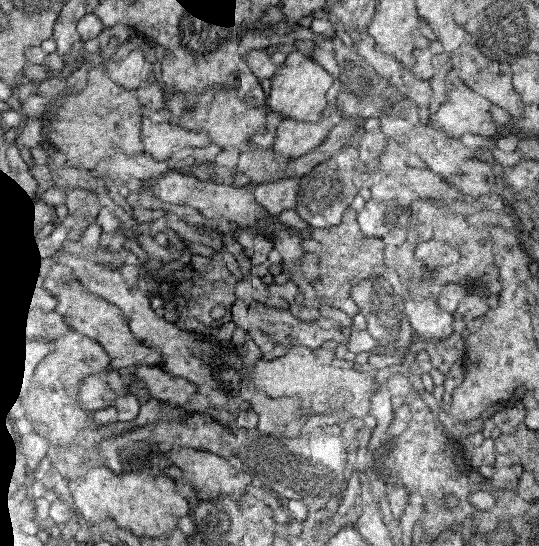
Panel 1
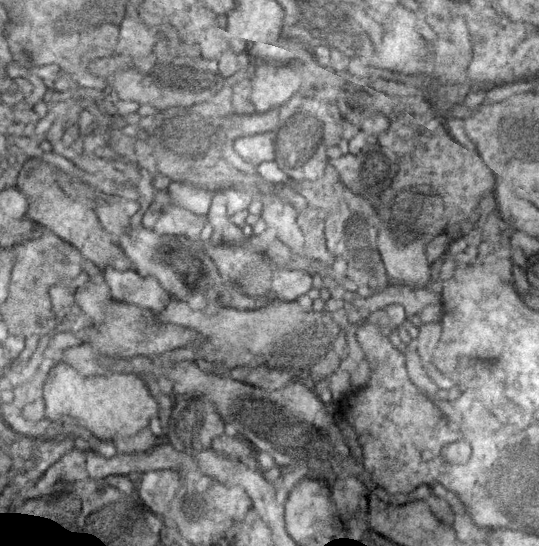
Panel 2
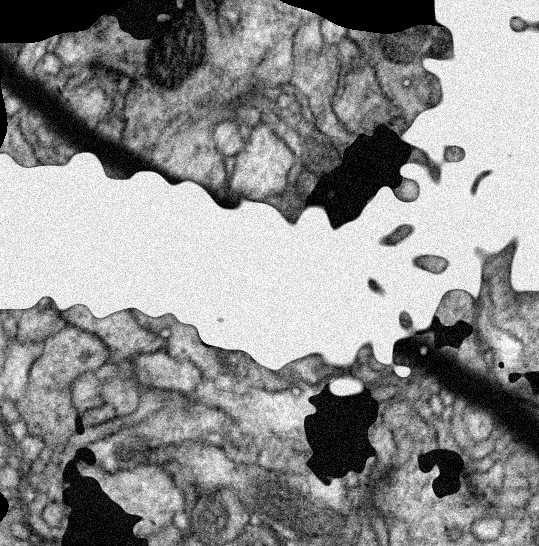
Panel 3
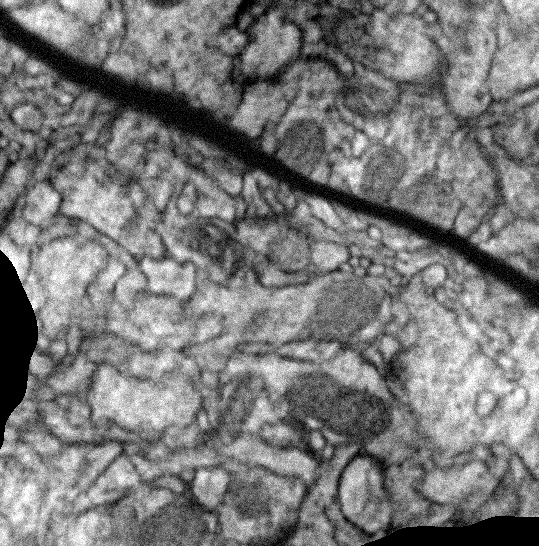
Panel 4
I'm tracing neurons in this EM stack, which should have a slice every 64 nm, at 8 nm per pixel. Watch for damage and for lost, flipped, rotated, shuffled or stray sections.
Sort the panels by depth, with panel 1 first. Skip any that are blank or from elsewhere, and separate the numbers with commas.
1, 3, 2, 4

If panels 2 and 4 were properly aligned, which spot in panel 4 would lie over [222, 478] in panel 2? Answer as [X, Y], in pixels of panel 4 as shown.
[274, 467]

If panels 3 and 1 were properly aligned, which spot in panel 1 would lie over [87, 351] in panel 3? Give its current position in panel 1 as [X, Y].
[90, 355]

